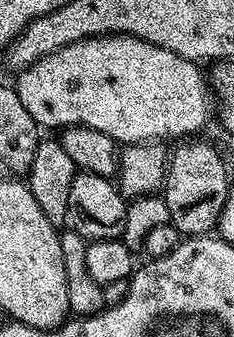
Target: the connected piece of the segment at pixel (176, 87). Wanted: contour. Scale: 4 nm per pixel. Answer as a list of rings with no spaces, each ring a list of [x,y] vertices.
[[[99,34],[96,38],[85,38],[79,42],[68,44],[64,48],[60,48],[56,52],[52,52],[40,60],[36,60],[32,65],[25,67],[19,73],[22,75],[19,76],[18,82],[16,81],[16,89],[20,96],[20,104],[24,104],[24,108],[28,108],[28,116],[32,116],[32,120],[37,122],[39,127],[58,126],[57,128],[65,128],[68,126],[87,126],[88,128],[96,128],[96,132],[104,132],[109,138],[113,138],[119,144],[150,144],[155,140],[162,140],[158,138],[170,137],[178,138],[174,140],[182,140],[187,136],[197,135],[194,133],[197,130],[204,129],[209,124],[210,118],[212,122],[216,114],[216,102],[212,97],[212,87],[207,75],[202,69],[203,67],[199,63],[191,62],[189,58],[180,56],[168,48],[160,48],[143,38],[137,38],[131,34]]]

